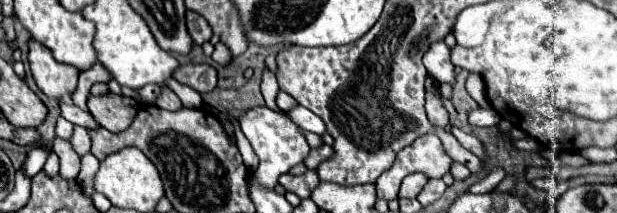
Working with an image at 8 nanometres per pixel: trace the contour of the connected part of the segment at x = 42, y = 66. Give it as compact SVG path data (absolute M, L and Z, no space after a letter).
M36 40L28 42L28 62L38 88L46 96L62 98L64 94L72 94L76 90L78 84L76 70L72 70L72 66L56 62L50 50Z

